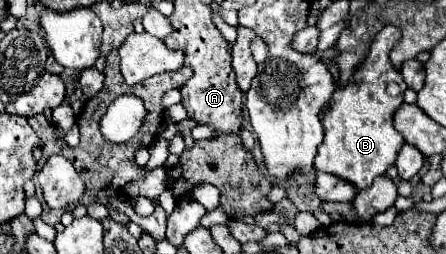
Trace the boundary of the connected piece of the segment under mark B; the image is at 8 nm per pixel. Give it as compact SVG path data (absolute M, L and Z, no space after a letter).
M385 26L375 36L365 62L353 72L347 86L333 92L331 104L323 114L325 140L315 156L315 168L351 182L357 190L369 188L377 176L385 176L405 144L405 138L393 128L393 114L403 104L407 84L389 60L389 52L399 38L399 28Z

